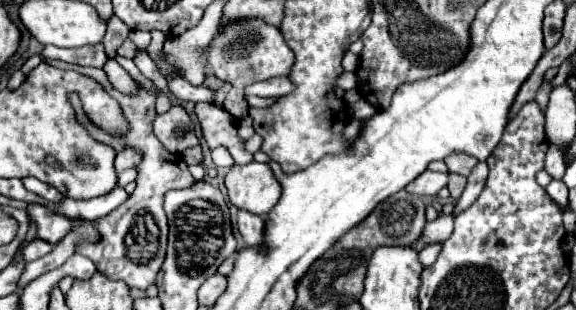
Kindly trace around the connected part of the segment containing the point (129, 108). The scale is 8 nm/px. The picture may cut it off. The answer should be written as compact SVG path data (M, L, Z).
M48 60L48 64L56 66L56 68L66 68L66 70L76 70L92 80L96 80L110 96L114 96L114 100L118 100L118 104L122 106L122 112L126 114L126 122L130 126L130 130L126 134L122 134L122 138L118 138L116 134L106 134L102 128L96 126L96 130L92 130L94 122L90 122L90 118L86 118L86 112L82 110L82 100L76 92L72 92L68 98L76 110L76 116L80 122L84 122L84 126L92 132L92 136L100 142L106 142L110 146L116 148L116 152L120 152L126 144L142 150L144 160L138 166L138 178L136 178L136 190L134 194L114 212L110 212L108 216L96 220L98 230L100 230L100 240L96 244L82 244L76 248L78 254L90 258L98 272L102 272L106 278L110 280L124 280L130 288L138 288L138 290L146 290L148 286L152 286L156 282L158 270L162 268L162 262L166 258L166 242L168 242L168 224L166 224L166 214L162 208L164 202L164 194L176 188L188 188L192 186L194 178L188 172L186 162L182 160L180 154L172 154L168 152L162 142L158 142L156 134L152 132L152 122L156 118L156 110L154 110L154 96L150 92L146 92L144 88L140 88L140 94L136 98L128 98L122 96L118 90L114 90L104 74L104 70L98 68L80 68L80 66L72 66L66 62L58 62L58 60Z

